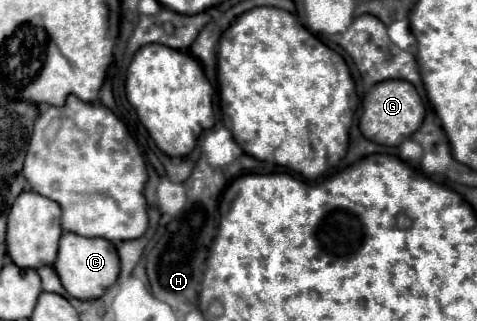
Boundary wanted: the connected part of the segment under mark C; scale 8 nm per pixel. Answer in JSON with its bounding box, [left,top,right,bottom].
[53,233,119,299]

